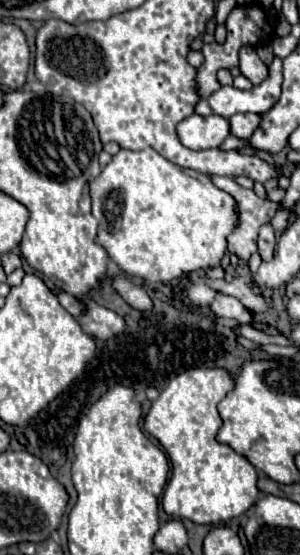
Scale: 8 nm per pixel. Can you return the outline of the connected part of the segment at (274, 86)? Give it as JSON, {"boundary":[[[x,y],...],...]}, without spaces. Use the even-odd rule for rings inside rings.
{"boundary":[[[274,58],[270,66],[270,76],[252,90],[238,90],[234,86],[222,86],[212,96],[202,98],[196,106],[196,114],[210,116],[218,114],[230,118],[238,112],[256,112],[264,114],[268,108],[276,104],[280,98],[280,84],[282,84],[282,58]]]}

